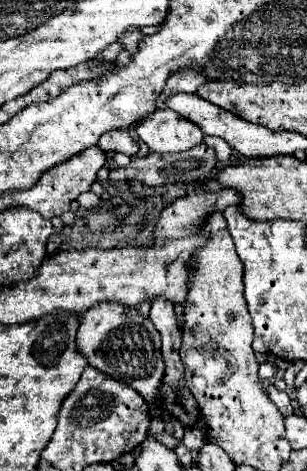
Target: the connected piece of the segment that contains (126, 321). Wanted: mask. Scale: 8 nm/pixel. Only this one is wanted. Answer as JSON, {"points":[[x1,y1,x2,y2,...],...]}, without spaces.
{"points":[[99,303,81,315,75,343,91,367,133,387,153,407,153,415,161,413,157,399,165,365,161,359,159,333,149,319,143,319,135,309,125,309,119,303]]}

